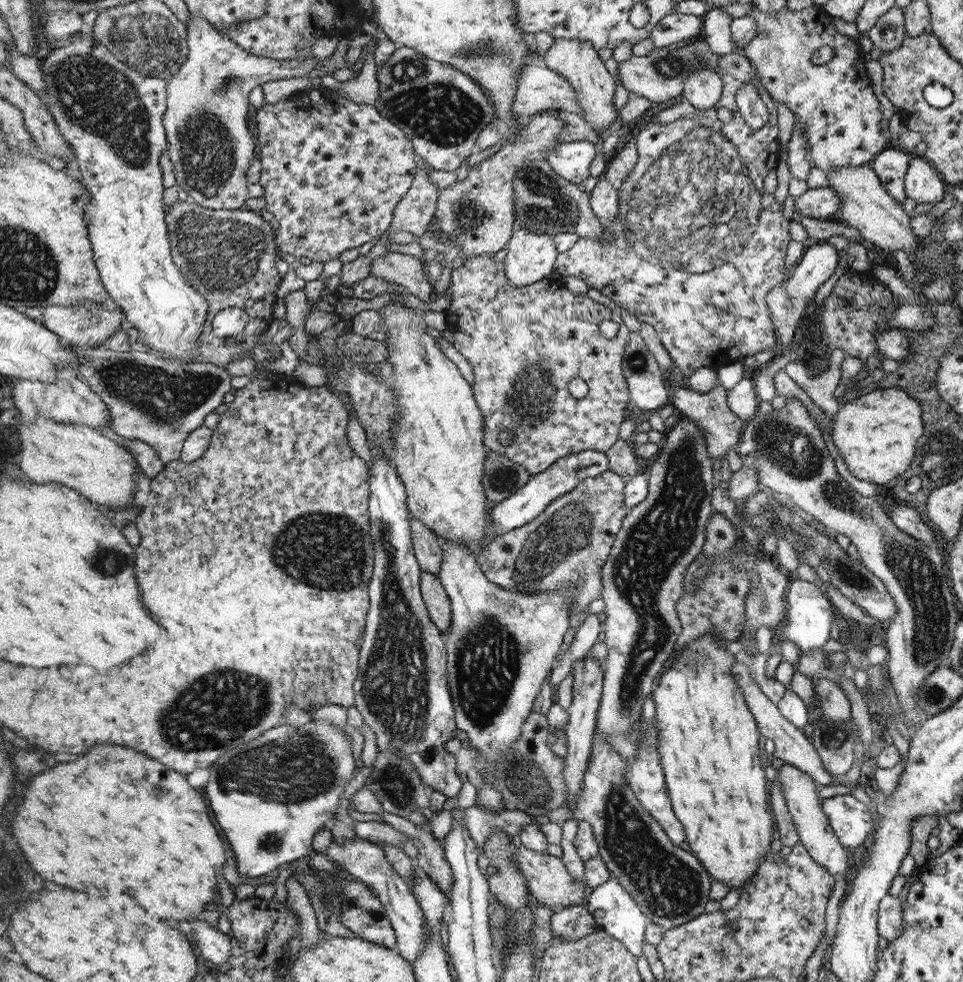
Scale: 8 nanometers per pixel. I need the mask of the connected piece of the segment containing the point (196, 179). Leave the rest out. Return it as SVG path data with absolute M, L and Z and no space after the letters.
M191 16L187 27L186 42L189 48L187 61L177 70L176 75L167 85L168 110L166 110L164 125L168 134L167 153L175 166L176 184L188 194L190 201L214 210L234 210L246 208L248 195L247 172L254 158L254 138L246 126L248 112L248 94L254 86L266 84L273 80L282 80L305 76L316 69L326 68L331 74L337 74L344 69L352 68L347 63L347 52L350 45L350 35L341 36L337 49L327 58L318 60L307 58L304 61L296 59L274 60L248 54L219 31L216 26L204 18Z

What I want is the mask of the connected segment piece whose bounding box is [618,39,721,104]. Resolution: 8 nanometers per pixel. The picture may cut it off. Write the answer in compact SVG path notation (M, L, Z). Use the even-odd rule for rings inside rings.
M696 39L688 46L669 50L666 47L656 47L648 56L634 56L619 64L622 86L634 96L644 96L655 104L659 102L671 103L682 99L683 90L689 74L695 66L710 64L713 70L721 70L721 55L715 53L711 46L703 39Z

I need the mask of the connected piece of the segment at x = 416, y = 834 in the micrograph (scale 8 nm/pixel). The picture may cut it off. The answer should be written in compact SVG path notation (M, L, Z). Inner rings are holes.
M385 812L380 813L380 818L386 825L392 826L399 832L404 832L414 841L418 848L416 866L427 874L432 882L437 883L447 898L451 898L453 872L450 870L450 864L445 860L443 843L434 839L432 832L425 831L421 824L414 824L406 818Z

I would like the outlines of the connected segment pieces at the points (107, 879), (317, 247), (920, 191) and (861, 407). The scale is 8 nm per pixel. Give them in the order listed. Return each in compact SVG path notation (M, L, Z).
M116 744L94 746L78 762L58 764L38 774L24 788L24 798L14 818L12 832L40 876L84 890L80 878L88 874L88 878L92 876L90 884L107 888L107 896L130 894L130 898L140 898L138 904L162 920L184 922L200 916L206 904L212 902L218 870L229 858L216 826L206 816L202 794L190 786L185 775L146 754Z
M326 87L310 88L301 91L300 94L286 97L283 101L276 104L265 104L260 110L255 112L258 126L260 160L262 163L261 177L259 183L264 187L264 198L267 204L267 210L274 214L275 220L280 224L280 229L276 233L276 241L279 254L293 254L297 259L305 256L313 262L328 262L339 257L344 250L358 248L366 242L375 242L381 234L384 234L392 222L392 212L396 204L402 200L402 197L410 190L412 179L416 172L414 164L414 148L412 141L397 123L392 122L376 110L374 106L357 103L348 100L337 90L326 89Z
M911 155L909 159L909 173L905 176L905 194L916 204L936 204L946 195L947 184L930 161Z
M900 387L877 389L864 395L859 395L846 404L841 404L838 413L832 418L831 436L838 453L843 458L852 476L866 482L874 483L883 489L911 467L916 453L918 438L924 434L922 422L922 406L906 394Z

